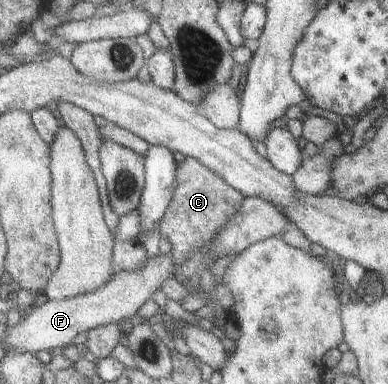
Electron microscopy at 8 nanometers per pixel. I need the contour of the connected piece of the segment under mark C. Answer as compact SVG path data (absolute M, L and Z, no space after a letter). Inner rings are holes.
M185 158L185 161L179 164L177 173L177 188L165 213L165 218L161 223L161 235L166 238L172 246L173 261L177 264L175 267L175 277L178 278L188 290L190 295L200 295L205 298L205 305L210 305L215 311L215 331L218 333L223 329L223 320L229 318L228 311L214 299L214 287L218 284L214 273L210 271L210 265L216 261L211 246L219 236L219 232L237 216L242 209L246 195L240 190L234 189L221 175L214 173L209 167L206 167L201 161L194 158Z

